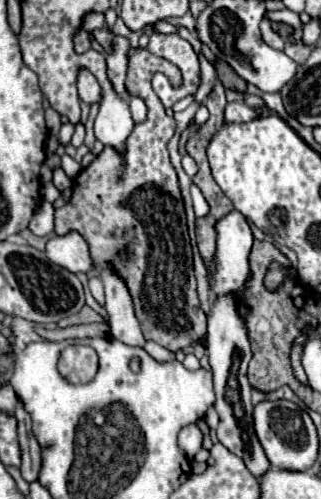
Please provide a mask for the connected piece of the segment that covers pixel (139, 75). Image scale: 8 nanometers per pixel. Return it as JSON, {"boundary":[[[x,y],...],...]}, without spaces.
{"boundary":[[[143,47],[133,49],[133,53],[129,55],[125,87],[129,95],[141,97],[145,101],[147,119],[133,127],[133,131],[125,141],[123,153],[107,145],[101,151],[101,155],[95,157],[95,161],[77,175],[71,201],[65,203],[65,207],[55,211],[55,233],[67,235],[71,231],[77,231],[89,245],[93,265],[95,267],[111,265],[115,275],[119,275],[121,281],[127,285],[145,339],[155,341],[169,351],[177,351],[177,349],[193,347],[205,339],[207,319],[197,297],[197,281],[193,271],[193,251],[191,251],[191,239],[187,231],[185,203],[179,189],[177,173],[169,161],[169,151],[167,151],[167,143],[175,133],[175,119],[165,113],[163,103],[151,89],[151,77],[155,72],[166,75],[173,87],[179,87],[182,83],[181,72],[167,59],[155,57]]]}

